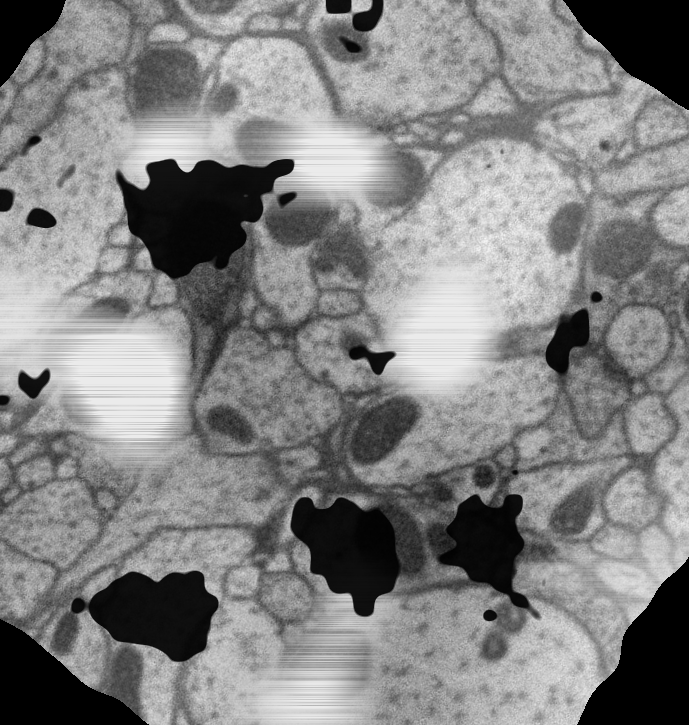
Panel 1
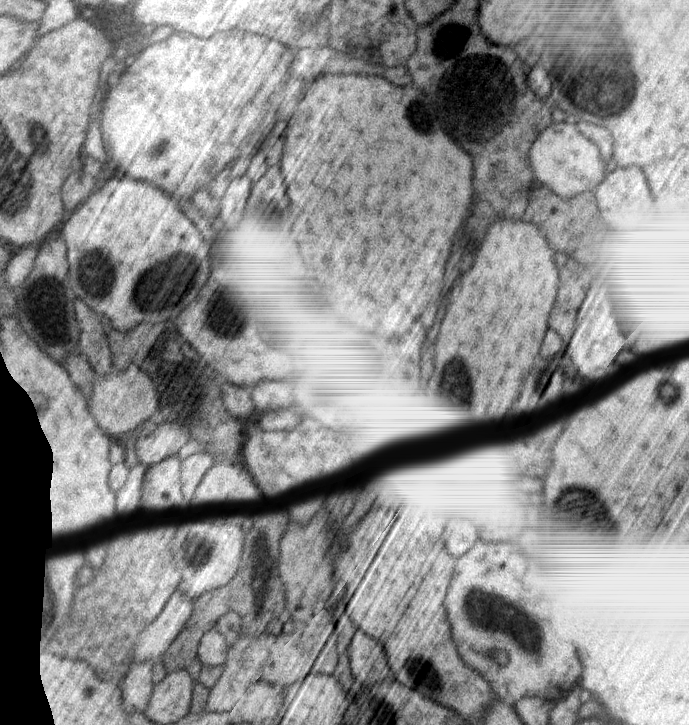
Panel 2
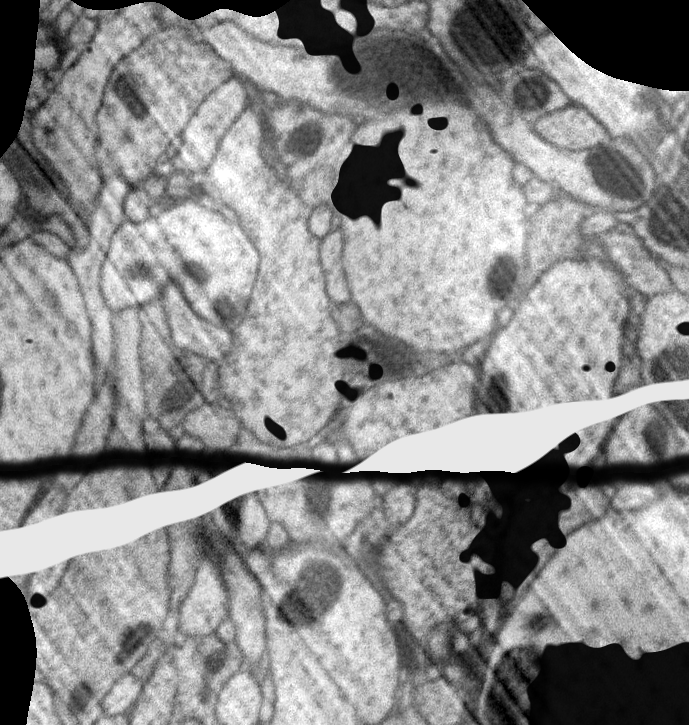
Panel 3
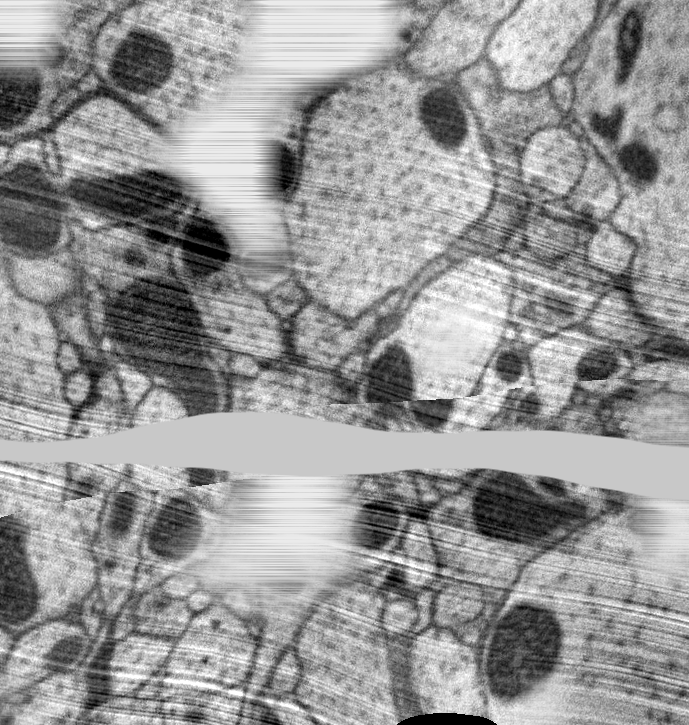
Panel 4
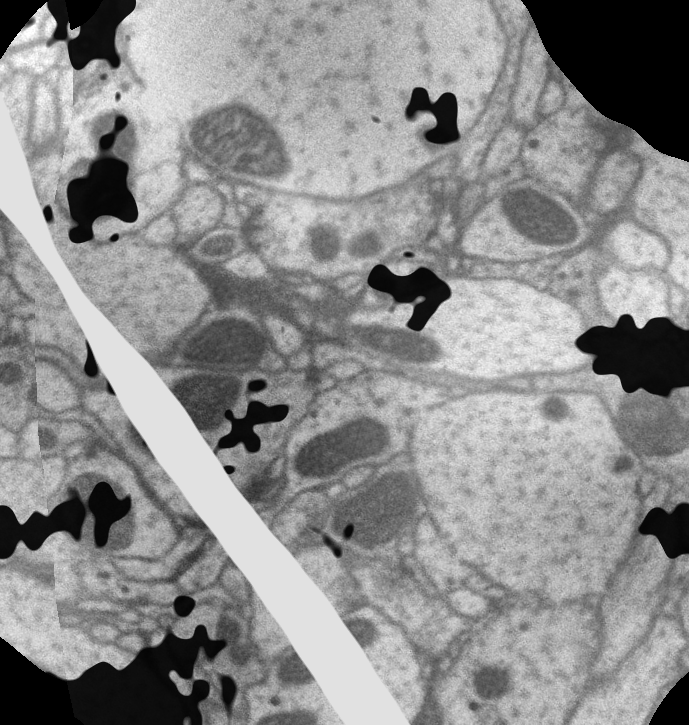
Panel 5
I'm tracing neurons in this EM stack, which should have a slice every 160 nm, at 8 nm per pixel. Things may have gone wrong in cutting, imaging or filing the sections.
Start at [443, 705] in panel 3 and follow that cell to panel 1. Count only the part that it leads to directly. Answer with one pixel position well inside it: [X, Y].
[288, 598]

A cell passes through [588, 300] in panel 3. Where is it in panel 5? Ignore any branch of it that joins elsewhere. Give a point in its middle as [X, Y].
[488, 329]

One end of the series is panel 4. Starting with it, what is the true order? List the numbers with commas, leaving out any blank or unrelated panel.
4, 1, 2, 5, 3

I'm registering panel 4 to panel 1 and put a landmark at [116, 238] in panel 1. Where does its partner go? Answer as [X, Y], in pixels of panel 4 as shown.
[65, 370]

